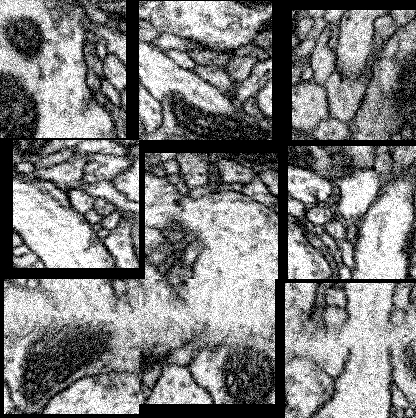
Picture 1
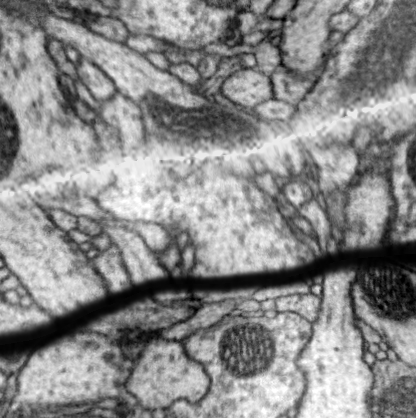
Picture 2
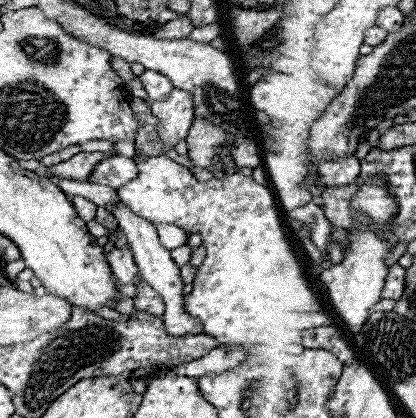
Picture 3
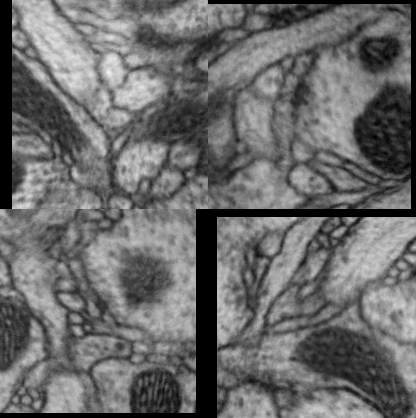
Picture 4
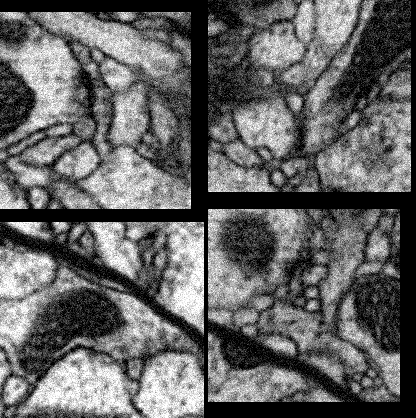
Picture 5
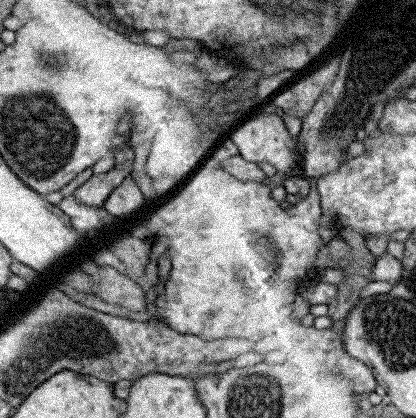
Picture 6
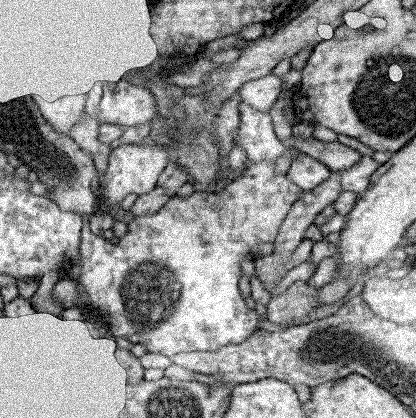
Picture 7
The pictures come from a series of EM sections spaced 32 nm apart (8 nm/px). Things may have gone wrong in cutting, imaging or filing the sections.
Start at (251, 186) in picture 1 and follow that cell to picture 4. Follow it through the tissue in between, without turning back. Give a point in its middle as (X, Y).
(169, 179)

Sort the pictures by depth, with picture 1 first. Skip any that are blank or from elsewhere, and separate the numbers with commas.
1, 2, 3, 4, 5, 6, 7

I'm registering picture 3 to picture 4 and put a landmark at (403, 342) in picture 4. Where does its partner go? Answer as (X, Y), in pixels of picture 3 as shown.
(28, 341)

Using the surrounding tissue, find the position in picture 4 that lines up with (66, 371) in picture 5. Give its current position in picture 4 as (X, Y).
(364, 414)

